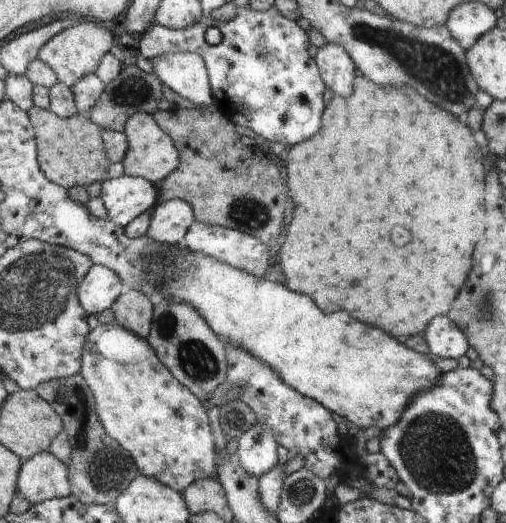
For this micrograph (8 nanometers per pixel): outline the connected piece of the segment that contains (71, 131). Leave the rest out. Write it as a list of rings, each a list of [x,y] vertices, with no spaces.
[[[35,105],[29,113],[36,126],[40,148],[40,165],[54,183],[72,189],[74,186],[88,187],[105,180],[108,155],[101,144],[101,128],[87,114],[77,114],[71,118],[61,118],[53,109],[45,110]]]

